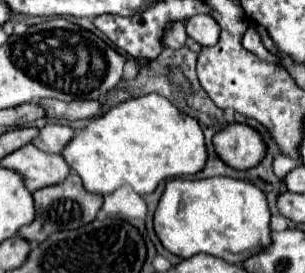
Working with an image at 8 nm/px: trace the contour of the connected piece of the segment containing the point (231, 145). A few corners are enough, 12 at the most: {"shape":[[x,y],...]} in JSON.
{"shape":[[228,124],[214,136],[218,156],[236,170],[266,156],[262,134]]}

